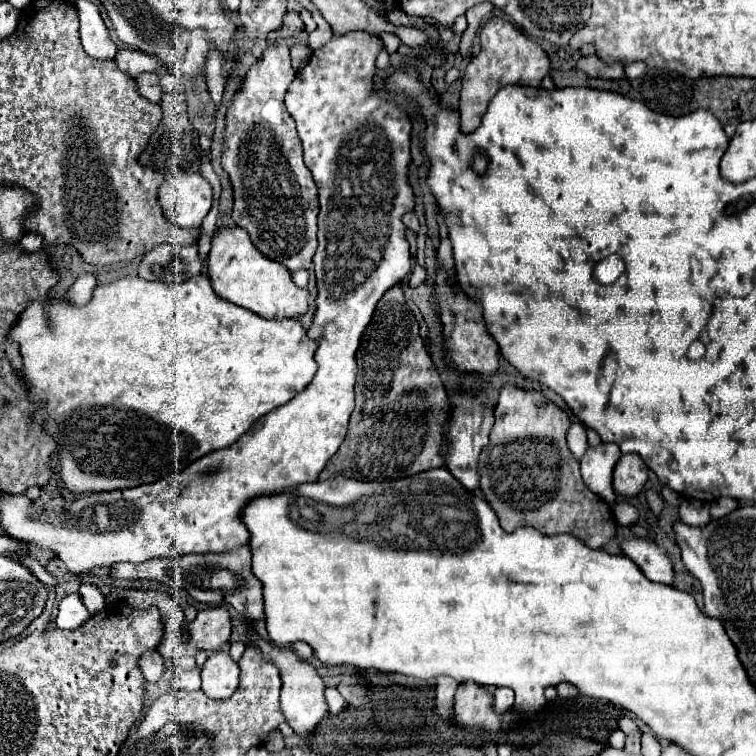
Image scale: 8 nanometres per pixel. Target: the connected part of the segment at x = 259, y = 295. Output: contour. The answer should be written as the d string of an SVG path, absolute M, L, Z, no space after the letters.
M221 228L215 232L211 240L209 278L213 290L221 298L263 318L299 318L309 308L309 292L295 286L295 282L291 280L291 272L283 264L263 256L253 246L249 234L243 228Z

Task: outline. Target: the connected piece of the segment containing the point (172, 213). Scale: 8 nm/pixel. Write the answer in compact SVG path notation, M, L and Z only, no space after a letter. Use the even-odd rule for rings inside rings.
M177 172L159 186L159 204L179 228L199 228L213 208L213 188L201 174Z

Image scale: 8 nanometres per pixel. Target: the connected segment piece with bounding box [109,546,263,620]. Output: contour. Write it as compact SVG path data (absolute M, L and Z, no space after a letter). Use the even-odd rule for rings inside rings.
M249 546L233 548L229 552L205 552L205 554L185 554L175 558L153 558L139 564L121 562L109 568L109 574L117 580L155 580L167 590L183 590L197 602L205 604L231 604L245 620L263 620L263 594L261 582L251 572L251 552Z

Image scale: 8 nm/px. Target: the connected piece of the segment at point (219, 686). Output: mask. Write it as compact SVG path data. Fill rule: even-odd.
M223 650L213 652L201 670L201 690L209 698L229 698L239 686L237 662Z

